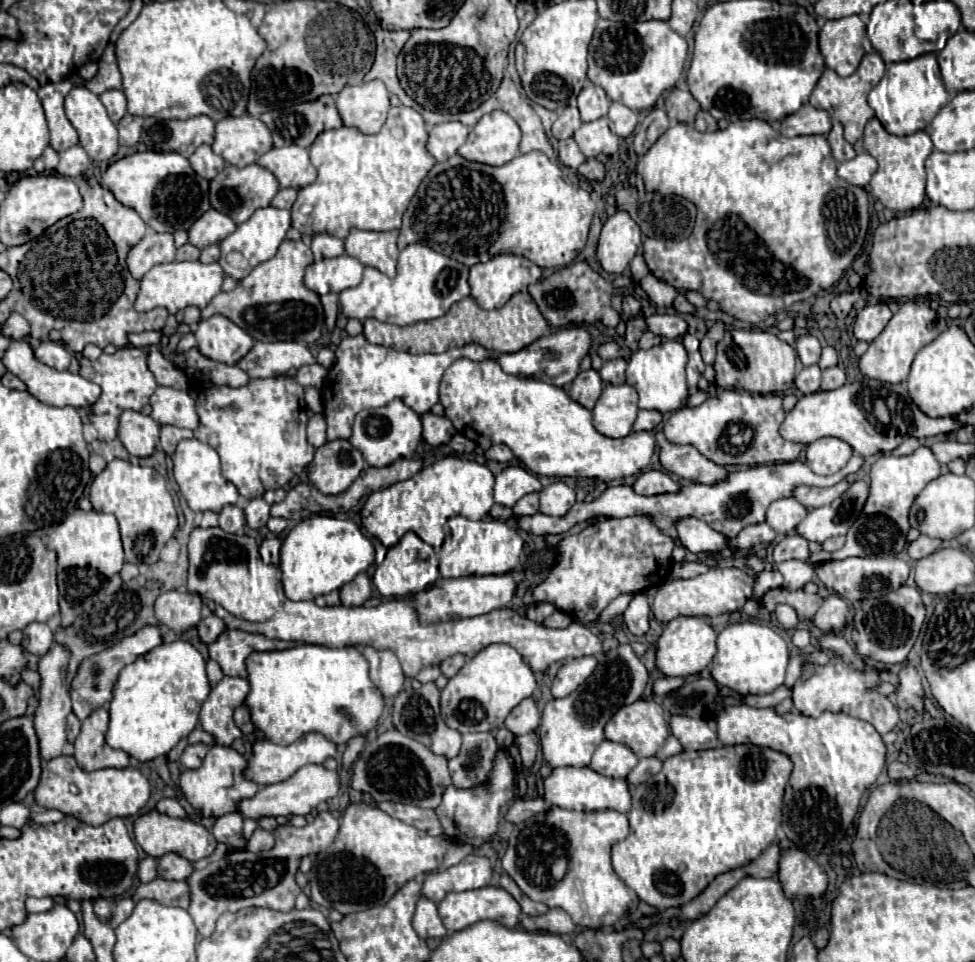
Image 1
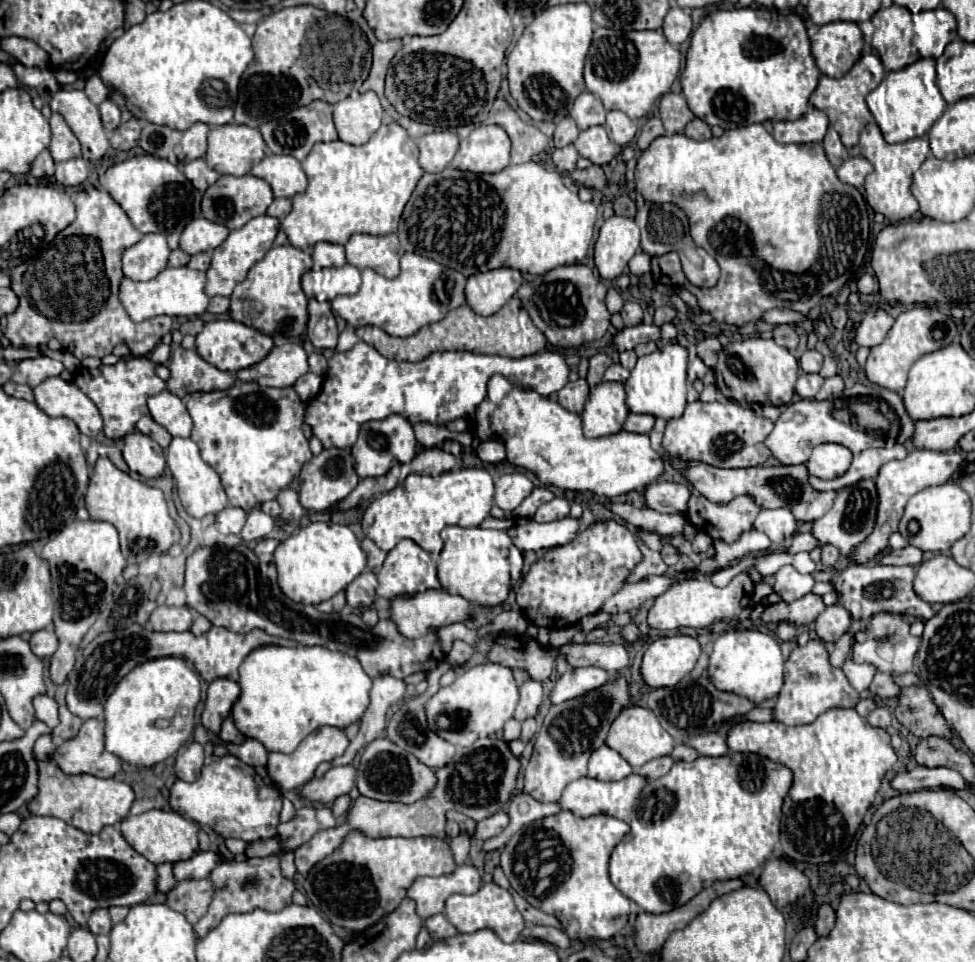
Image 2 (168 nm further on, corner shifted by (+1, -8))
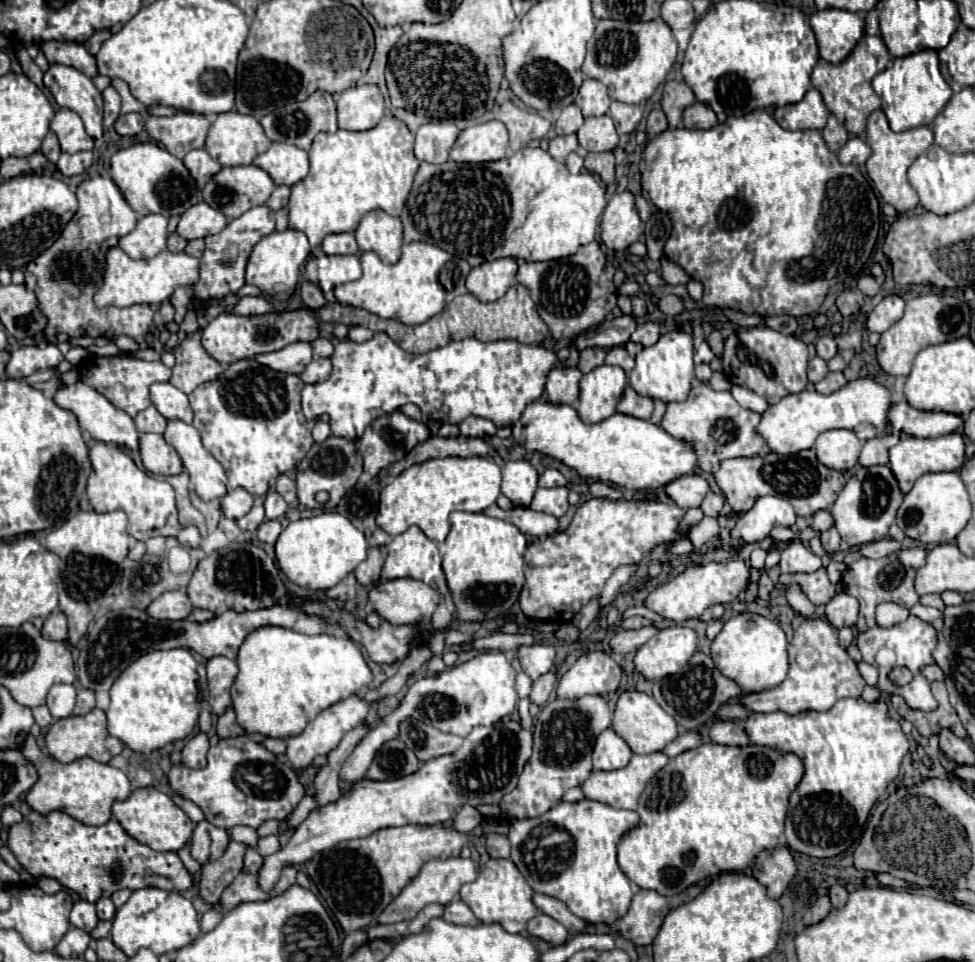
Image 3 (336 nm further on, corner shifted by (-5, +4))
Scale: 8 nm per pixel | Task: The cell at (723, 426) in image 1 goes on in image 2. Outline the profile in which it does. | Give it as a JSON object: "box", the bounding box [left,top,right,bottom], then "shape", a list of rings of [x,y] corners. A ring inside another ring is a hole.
{"box":[663,400,773,468],"shape":[[[729,400],[725,404],[721,402],[693,402],[687,404],[685,414],[681,418],[669,420],[665,426],[665,436],[663,436],[663,446],[671,456],[681,456],[685,460],[699,460],[717,468],[751,468],[751,466],[761,466],[765,464],[765,460],[771,456],[771,450],[767,450],[765,446],[765,438],[771,434],[773,430],[773,422],[769,418],[757,416],[753,406],[747,404],[739,404],[735,400]]]}

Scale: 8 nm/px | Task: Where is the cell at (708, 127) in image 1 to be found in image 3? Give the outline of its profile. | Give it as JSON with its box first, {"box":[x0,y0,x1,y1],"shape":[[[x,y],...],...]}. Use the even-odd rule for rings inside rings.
{"box":[683,102,717,130],"shape":[[[695,102],[693,106],[685,108],[685,114],[683,114],[683,126],[685,128],[689,128],[689,130],[709,130],[715,124],[717,124],[715,112],[709,110],[709,106]]]}

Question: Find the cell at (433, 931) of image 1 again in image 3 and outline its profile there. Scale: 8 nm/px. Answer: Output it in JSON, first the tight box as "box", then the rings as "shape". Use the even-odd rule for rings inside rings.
{"box":[443,900,481,926],"shape":[[[455,900],[455,902],[447,904],[445,914],[443,914],[443,920],[453,922],[453,924],[467,924],[467,926],[479,926],[481,924],[475,918],[475,914],[471,912],[471,908],[465,902],[461,902],[461,900]]]}

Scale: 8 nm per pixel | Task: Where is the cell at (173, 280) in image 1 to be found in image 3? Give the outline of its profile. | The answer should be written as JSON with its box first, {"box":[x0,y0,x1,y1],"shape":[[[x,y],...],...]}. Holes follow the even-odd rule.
{"box":[93,246,199,308],"shape":[[[119,246],[109,248],[105,254],[105,274],[103,284],[95,292],[93,300],[99,308],[103,306],[131,306],[131,304],[161,304],[169,300],[177,286],[193,286],[197,282],[199,260],[185,254],[185,252],[169,252],[163,250],[161,254],[149,260],[133,260],[129,258]]]}

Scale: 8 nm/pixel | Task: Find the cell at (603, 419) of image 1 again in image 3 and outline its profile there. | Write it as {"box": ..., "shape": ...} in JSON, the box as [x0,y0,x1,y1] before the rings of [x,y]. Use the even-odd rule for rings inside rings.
{"box":[577,366,627,424],"shape":[[[597,366],[581,378],[581,398],[577,398],[577,414],[585,424],[595,424],[611,414],[623,394],[627,374],[619,366]]]}

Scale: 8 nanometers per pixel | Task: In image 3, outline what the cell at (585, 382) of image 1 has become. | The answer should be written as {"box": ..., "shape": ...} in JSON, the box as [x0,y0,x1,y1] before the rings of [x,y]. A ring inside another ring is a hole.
{"box":[545,368,581,406],"shape":[[[553,368],[545,384],[545,396],[551,404],[569,404],[575,406],[579,396],[581,372],[577,368]]]}

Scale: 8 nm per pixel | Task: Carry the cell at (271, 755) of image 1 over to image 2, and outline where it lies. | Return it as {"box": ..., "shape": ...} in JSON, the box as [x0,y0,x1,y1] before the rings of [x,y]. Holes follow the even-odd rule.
{"box":[267,726,349,790],"shape":[[[323,726],[315,732],[311,732],[295,752],[291,754],[275,754],[271,752],[269,754],[269,760],[267,760],[267,774],[271,776],[271,780],[275,780],[279,784],[281,790],[297,790],[299,786],[303,786],[305,782],[309,782],[317,770],[317,766],[321,762],[333,762],[335,758],[343,756],[345,750],[349,746],[349,740],[345,736],[343,730],[339,728],[333,728],[333,726]]]}

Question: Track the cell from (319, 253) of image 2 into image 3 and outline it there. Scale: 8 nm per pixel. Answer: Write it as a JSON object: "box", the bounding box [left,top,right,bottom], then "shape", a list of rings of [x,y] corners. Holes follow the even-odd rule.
{"box":[323,232,359,254],"shape":[[[351,232],[347,234],[329,234],[323,240],[323,252],[325,254],[359,254],[355,236]]]}

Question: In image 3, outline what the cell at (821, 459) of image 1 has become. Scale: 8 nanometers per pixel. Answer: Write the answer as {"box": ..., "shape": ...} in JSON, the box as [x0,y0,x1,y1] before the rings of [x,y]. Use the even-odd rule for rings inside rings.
{"box":[815,430,861,470],"shape":[[[827,430],[815,442],[817,460],[833,470],[851,470],[861,452],[861,440],[851,430]]]}

